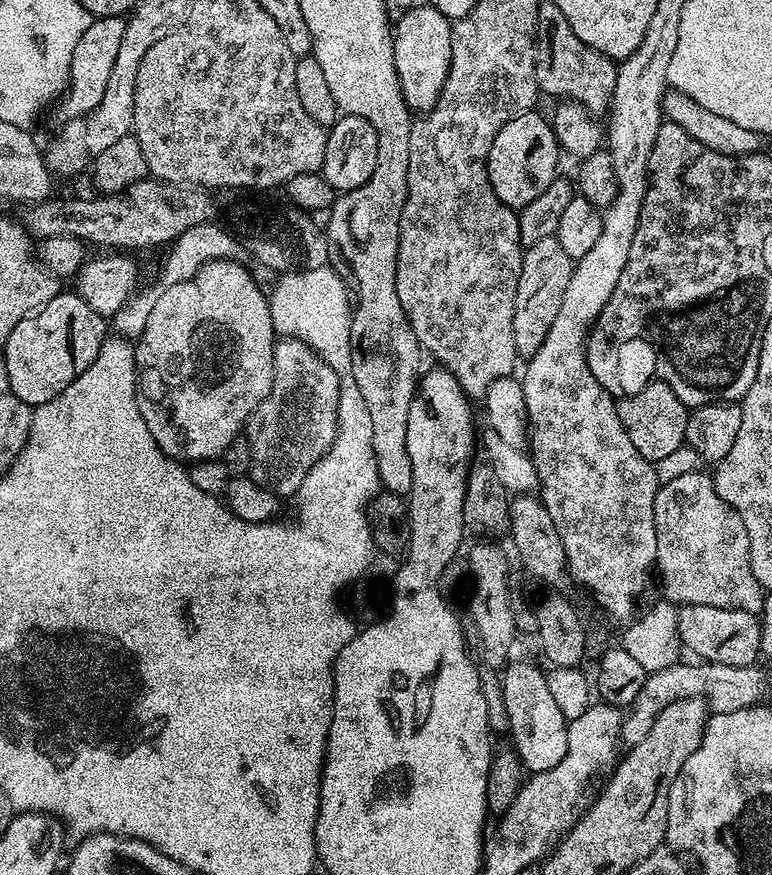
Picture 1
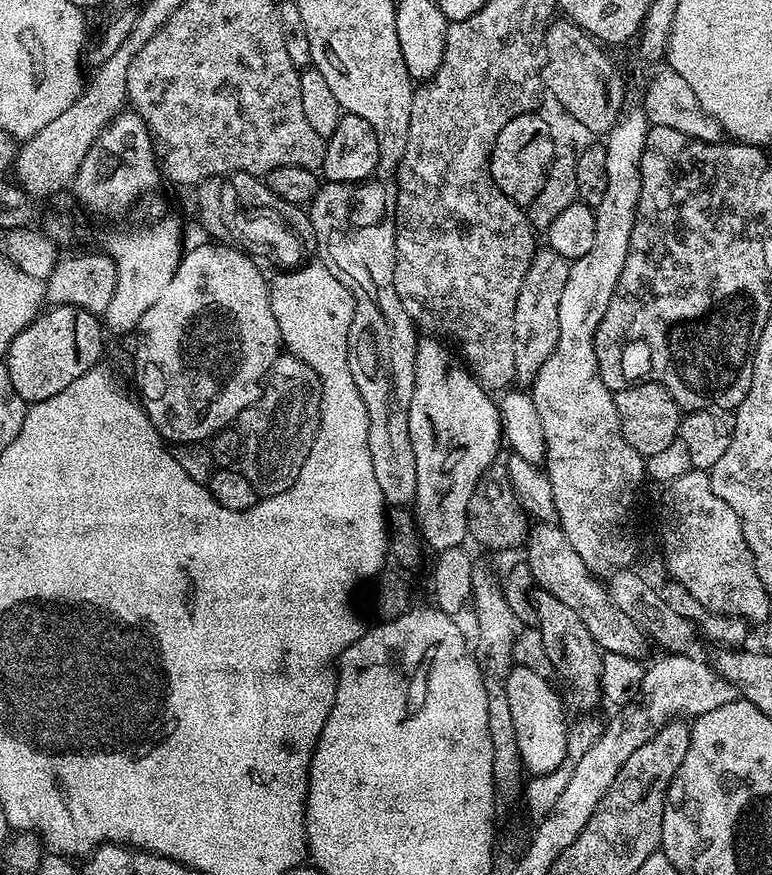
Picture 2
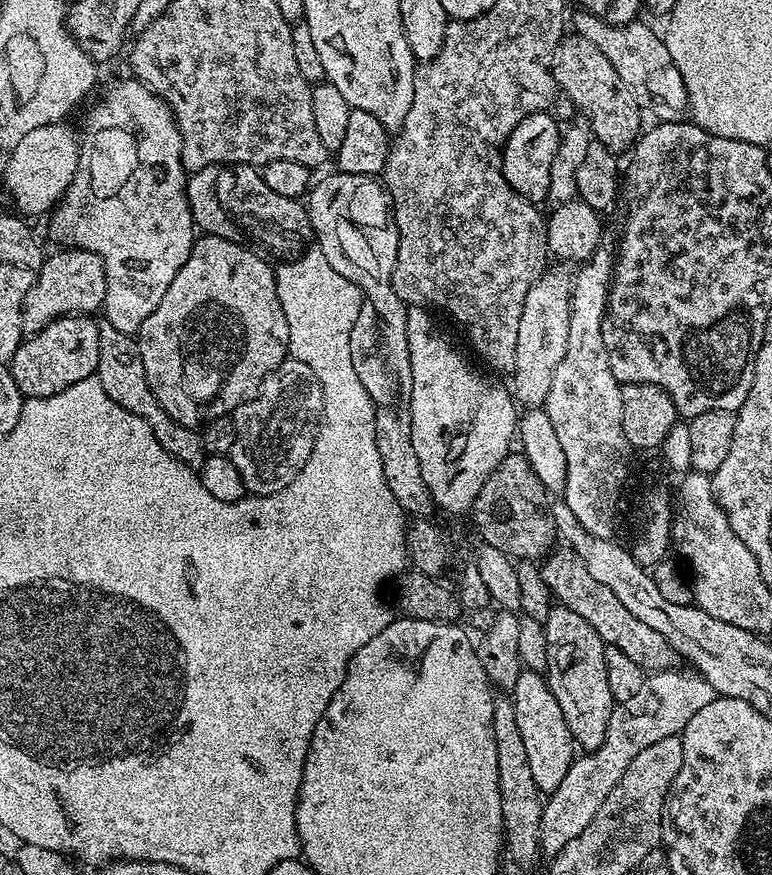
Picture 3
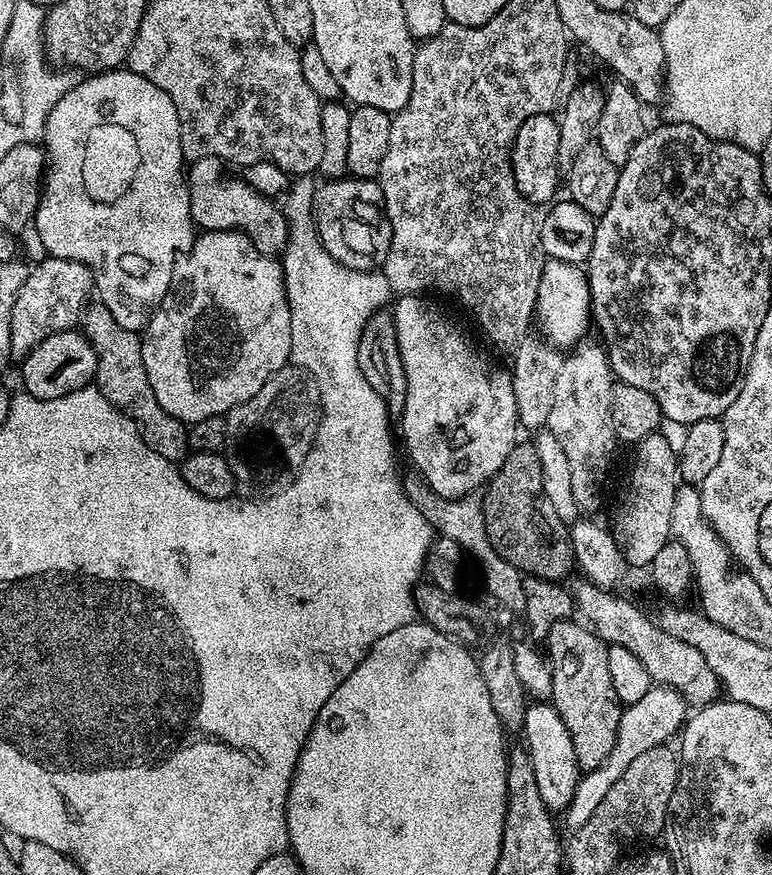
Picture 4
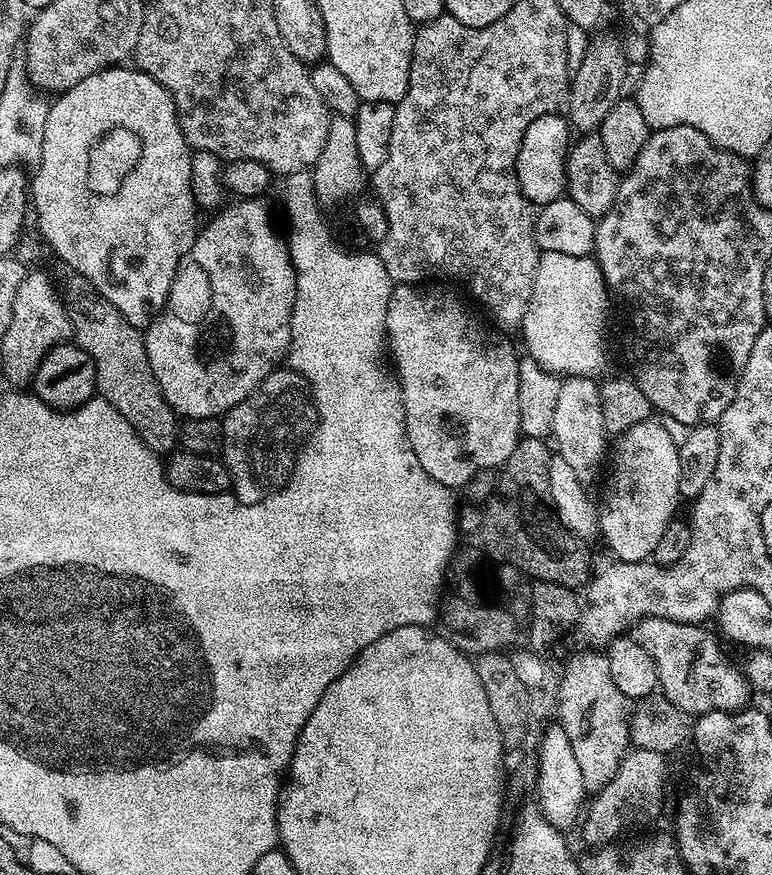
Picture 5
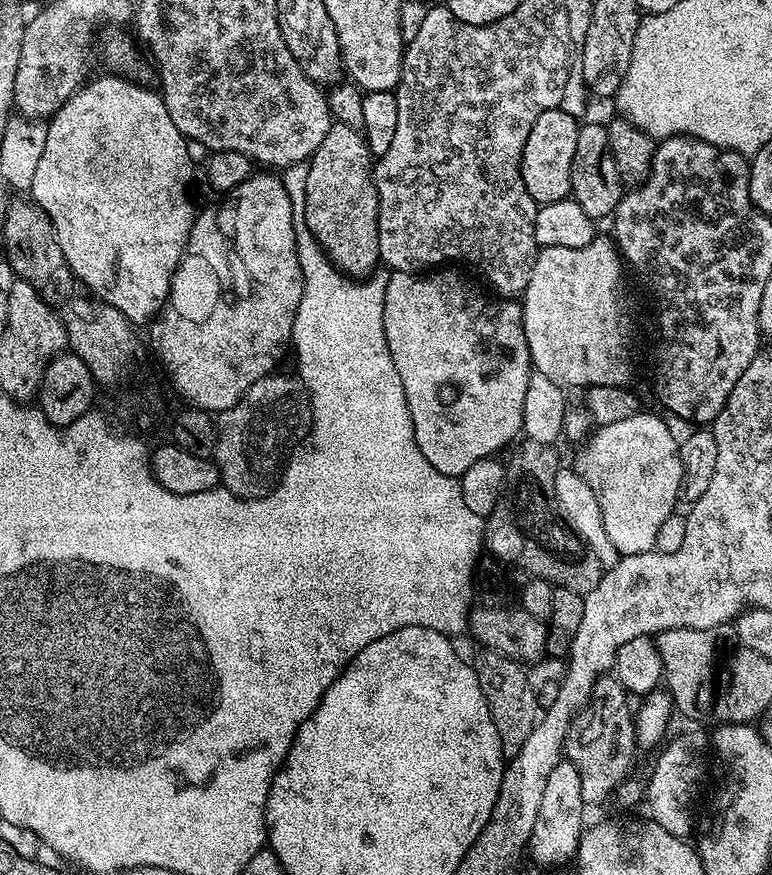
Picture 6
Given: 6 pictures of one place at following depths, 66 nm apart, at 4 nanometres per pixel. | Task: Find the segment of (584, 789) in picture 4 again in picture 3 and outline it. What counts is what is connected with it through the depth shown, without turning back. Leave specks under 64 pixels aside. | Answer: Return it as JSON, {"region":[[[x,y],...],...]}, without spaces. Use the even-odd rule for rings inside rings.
{"region":[[[679,667],[670,668],[666,672],[654,672],[645,675],[642,690],[626,702],[616,704],[610,714],[610,726],[606,726],[606,738],[602,746],[593,752],[584,752],[573,759],[570,770],[566,770],[566,778],[562,778],[562,786],[554,790],[543,801],[540,824],[540,852],[545,857],[557,856],[566,842],[578,838],[586,826],[598,814],[602,802],[606,802],[606,794],[618,786],[618,778],[626,774],[626,766],[642,754],[654,742],[662,742],[662,738],[679,736],[686,722],[716,699],[717,692],[711,688],[710,682],[699,672],[688,670],[680,672]]]}

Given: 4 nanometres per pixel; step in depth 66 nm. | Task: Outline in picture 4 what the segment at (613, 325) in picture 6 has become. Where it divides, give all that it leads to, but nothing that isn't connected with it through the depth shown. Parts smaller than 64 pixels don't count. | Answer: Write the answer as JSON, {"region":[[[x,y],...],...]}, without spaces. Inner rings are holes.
{"region":[[[545,259],[542,278],[538,282],[538,298],[536,299],[534,320],[538,328],[540,324],[541,330],[539,329],[539,331],[542,333],[543,339],[561,350],[571,349],[589,335],[588,324],[590,328],[590,321],[592,320],[592,295],[588,289],[588,277],[583,267],[567,264],[561,260]]]}

